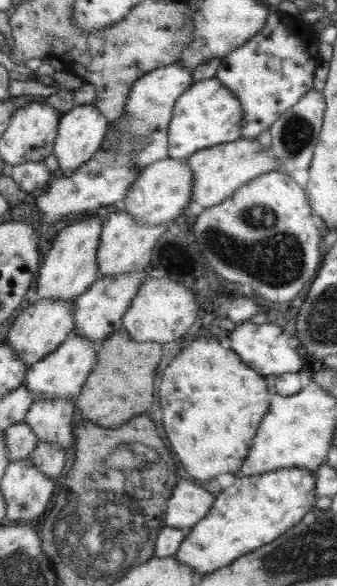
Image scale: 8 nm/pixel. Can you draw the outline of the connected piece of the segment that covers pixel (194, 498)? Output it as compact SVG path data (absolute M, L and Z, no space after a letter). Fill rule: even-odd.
M190 478L181 479L168 504L168 512L165 517L167 526L174 529L191 530L192 526L197 525L208 514L208 510L212 508L215 499L206 489L203 490L201 486L191 484Z

